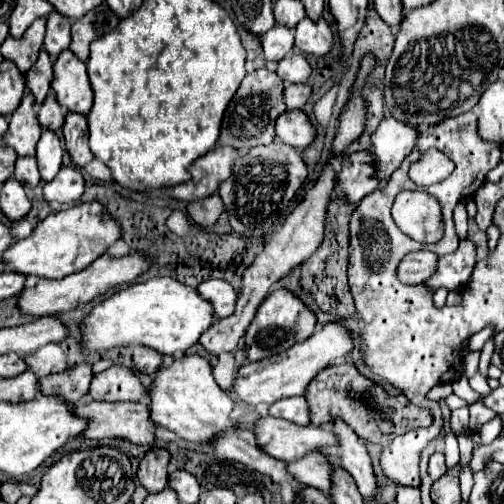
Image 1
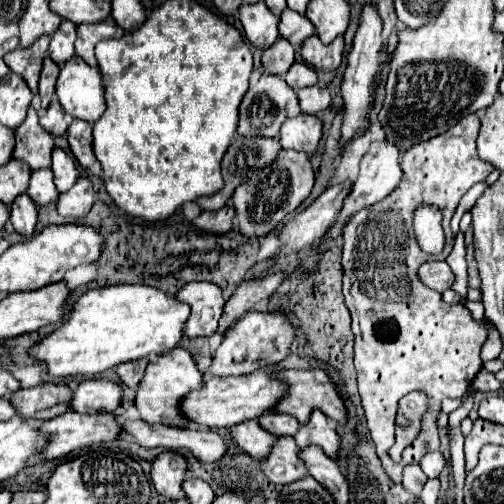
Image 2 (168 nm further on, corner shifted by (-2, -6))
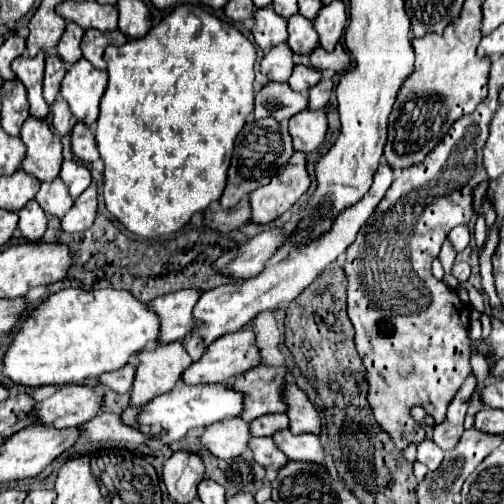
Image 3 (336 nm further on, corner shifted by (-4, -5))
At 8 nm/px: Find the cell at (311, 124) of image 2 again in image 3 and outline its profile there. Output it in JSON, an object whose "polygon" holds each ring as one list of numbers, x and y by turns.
{"polygon":[[300,111,290,119,290,135,294,139,294,149,302,153,314,151,326,137,328,123,326,111]]}

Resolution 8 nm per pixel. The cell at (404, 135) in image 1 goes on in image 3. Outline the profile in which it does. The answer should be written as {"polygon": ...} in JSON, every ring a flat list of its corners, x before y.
{"polygon":[[382,161,376,175,374,175,374,183,372,183,370,191,356,205,342,211,336,217,332,229,328,233,324,233,318,241,314,241,308,247,292,249,290,255,278,263,276,263,276,257,270,259,266,263,264,271,254,279,234,281,230,285,222,285,222,287,216,287,216,289,204,293,194,307,192,315,198,321,198,325,192,327,190,335,198,335,204,341,204,345,210,345,218,337,222,337,226,333,234,333,234,331,242,329,244,325,248,325,254,319,254,315,258,315,262,311,274,311,274,309,278,309,278,305,282,301,294,301,306,287,310,287,310,283,324,271,326,265,336,261,338,255,346,253,350,243,356,239,360,227,370,219,376,205,382,201,392,179,394,179,394,171,388,167,386,161]]}

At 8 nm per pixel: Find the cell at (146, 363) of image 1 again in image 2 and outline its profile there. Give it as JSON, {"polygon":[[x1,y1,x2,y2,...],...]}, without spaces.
{"polygon":[[142,358,142,360,130,360,126,364,120,364,118,366,118,376,120,376,122,384,126,384,126,386,130,386,130,388,136,390,138,384,140,384,140,380,142,380,142,376,144,376,146,364,148,364,146,358]]}

